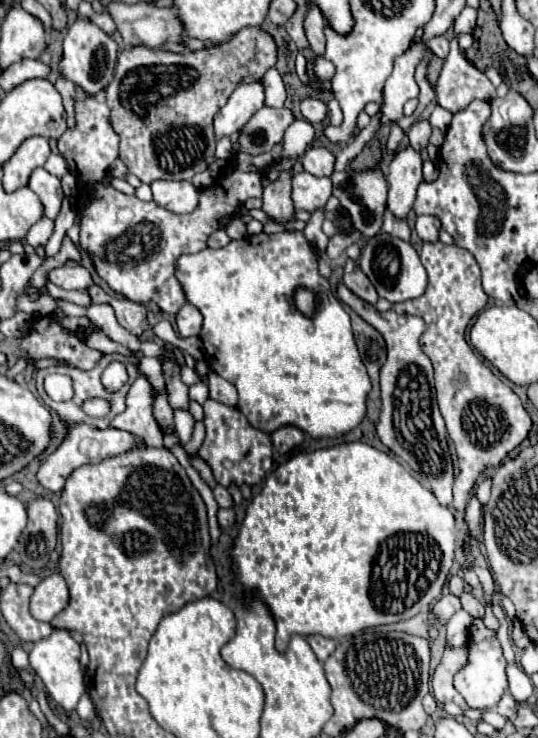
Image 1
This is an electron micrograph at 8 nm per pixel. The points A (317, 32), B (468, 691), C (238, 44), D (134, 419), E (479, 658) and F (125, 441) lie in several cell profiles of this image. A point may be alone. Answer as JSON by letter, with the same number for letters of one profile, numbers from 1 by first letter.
{"A":1,"B":2,"C":3,"D":4,"E":2,"F":5}

